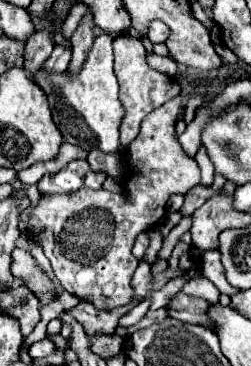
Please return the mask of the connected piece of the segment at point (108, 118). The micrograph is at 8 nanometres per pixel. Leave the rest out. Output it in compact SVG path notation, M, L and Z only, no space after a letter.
M100 35L94 39L88 57L82 63L82 73L46 73L44 67L32 77L36 85L46 93L48 105L56 127L60 129L64 141L72 145L98 147L102 151L116 153L120 147L120 119L124 115L118 101L118 81L112 71L112 39Z

